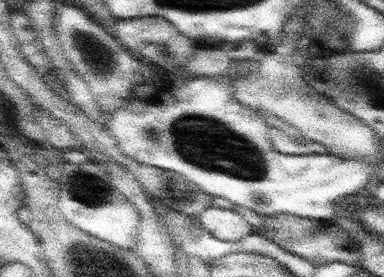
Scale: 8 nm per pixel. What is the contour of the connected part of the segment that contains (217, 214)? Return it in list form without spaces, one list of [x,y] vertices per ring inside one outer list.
[[[208,207],[200,214],[199,220],[202,227],[214,237],[231,242],[245,238],[256,231],[240,213],[222,207]]]

